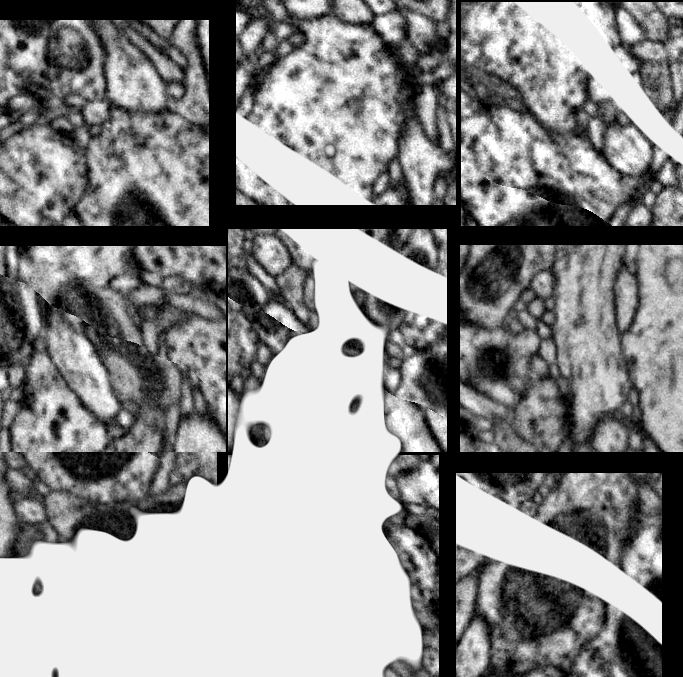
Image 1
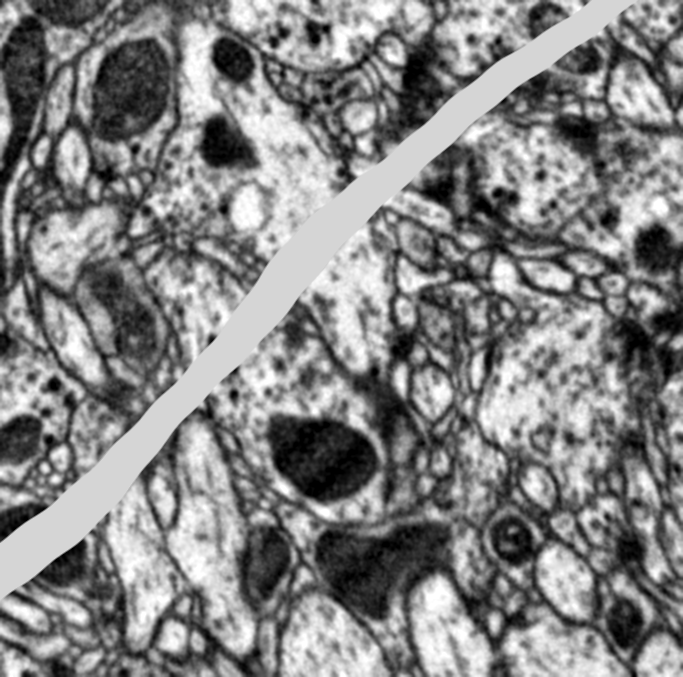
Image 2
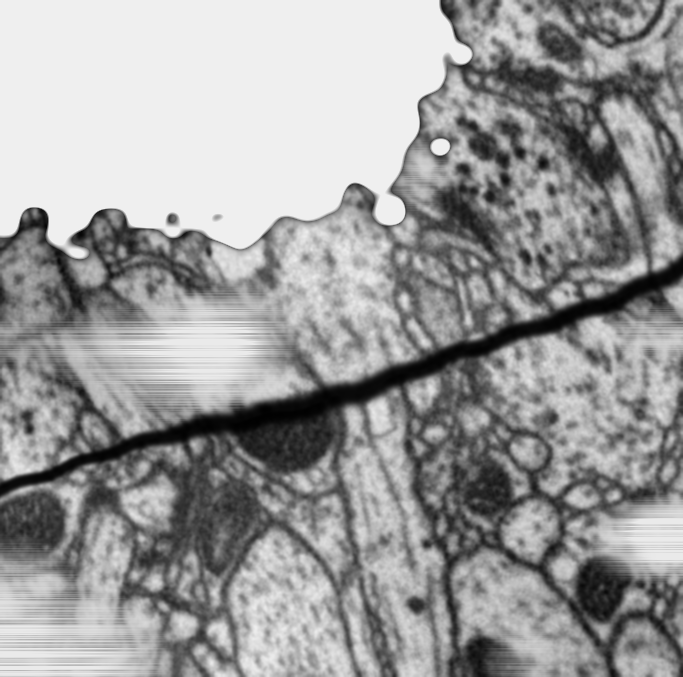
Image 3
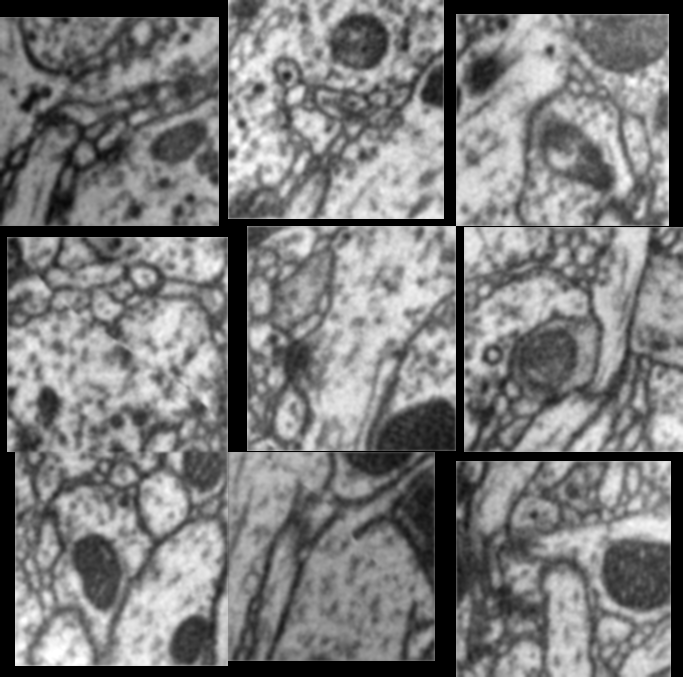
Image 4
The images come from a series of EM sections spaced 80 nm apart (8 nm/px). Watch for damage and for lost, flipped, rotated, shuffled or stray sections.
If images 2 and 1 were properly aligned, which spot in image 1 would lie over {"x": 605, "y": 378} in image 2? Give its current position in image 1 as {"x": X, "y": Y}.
{"x": 387, "y": 96}

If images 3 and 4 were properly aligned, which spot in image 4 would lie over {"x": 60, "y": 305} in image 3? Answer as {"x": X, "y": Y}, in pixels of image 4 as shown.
{"x": 630, "y": 328}

